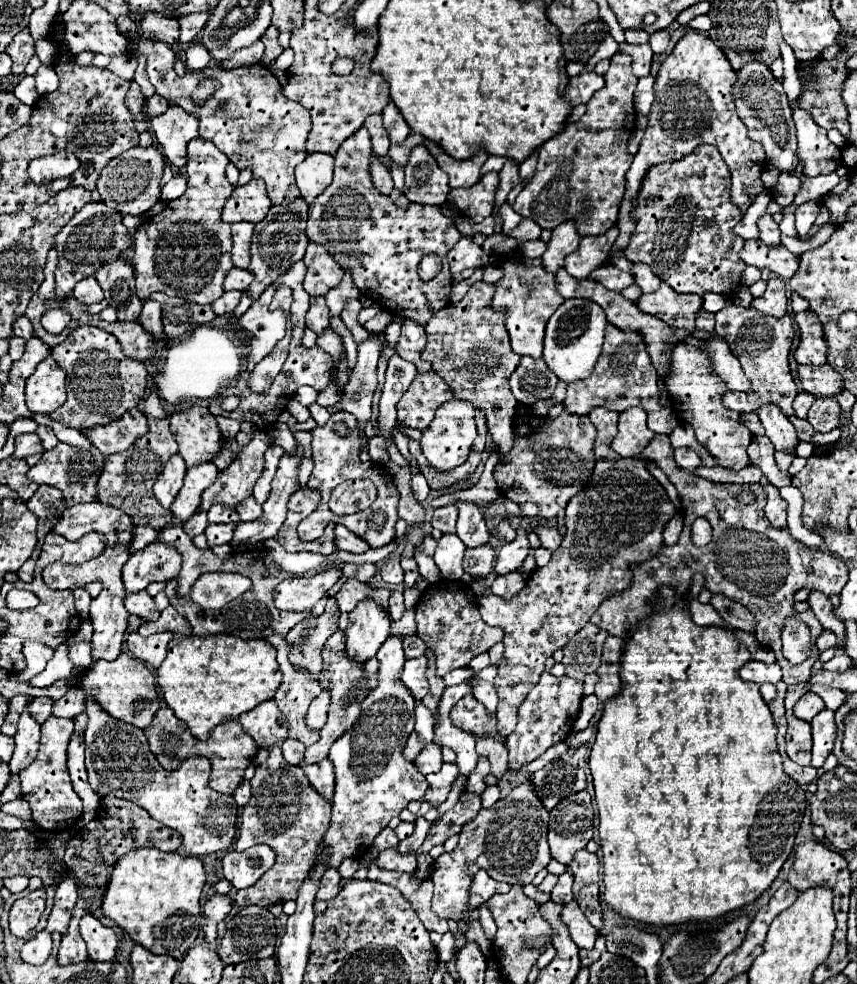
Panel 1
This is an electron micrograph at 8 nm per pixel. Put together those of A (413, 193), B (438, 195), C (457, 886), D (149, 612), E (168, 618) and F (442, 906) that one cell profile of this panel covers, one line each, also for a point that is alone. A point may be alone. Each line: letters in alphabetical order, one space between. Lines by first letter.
A B
C F
D
E

